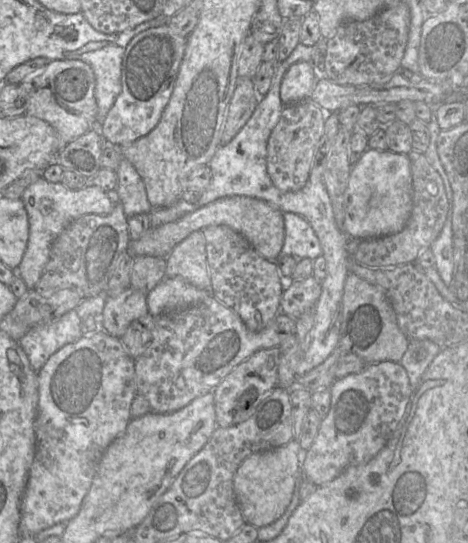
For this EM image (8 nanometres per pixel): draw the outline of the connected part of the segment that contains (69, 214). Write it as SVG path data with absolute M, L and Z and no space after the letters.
M40 177L29 185L21 199L29 220L29 238L23 259L17 268L17 274L28 289L35 289L49 260L53 242L75 219L86 214L109 214L114 204L100 187L87 184L81 189L69 189L61 182L51 183Z

